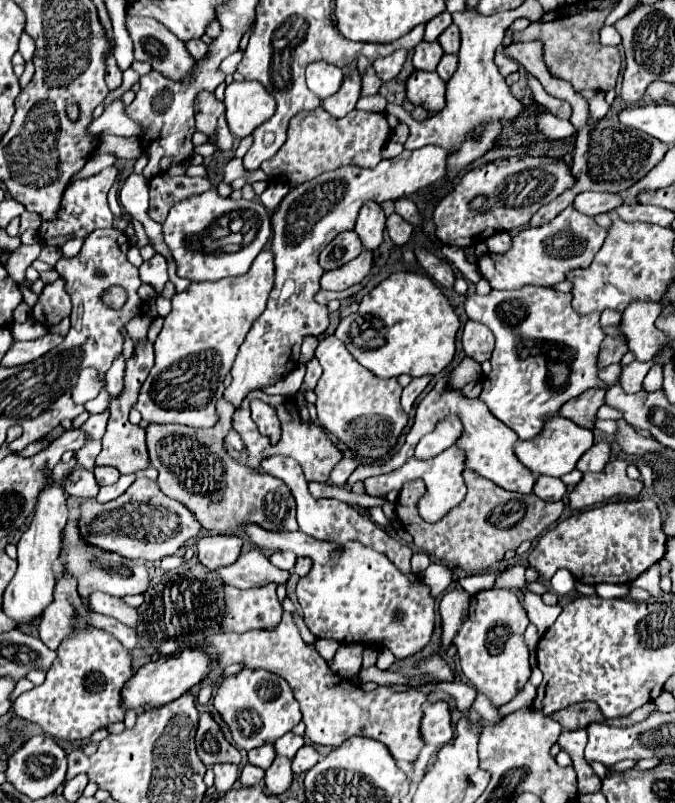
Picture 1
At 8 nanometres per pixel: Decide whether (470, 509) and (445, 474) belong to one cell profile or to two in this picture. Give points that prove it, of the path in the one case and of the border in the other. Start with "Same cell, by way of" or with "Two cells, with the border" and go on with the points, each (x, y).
Two cells, with the border (420, 515), (426, 523), (439, 523), (446, 515), (451, 513), (451, 510), (459, 507), (467, 495), (467, 487), (463, 476), (463, 472), (467, 468)

